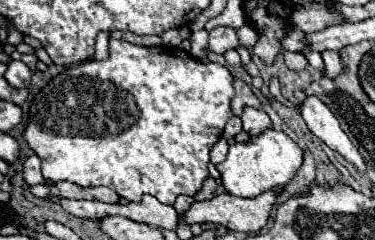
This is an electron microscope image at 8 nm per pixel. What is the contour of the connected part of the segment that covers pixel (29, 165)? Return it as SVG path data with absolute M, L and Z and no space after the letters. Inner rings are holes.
M31 154L23 160L23 180L31 186L31 184L41 184L45 182L45 178L41 176L41 160L39 156Z

